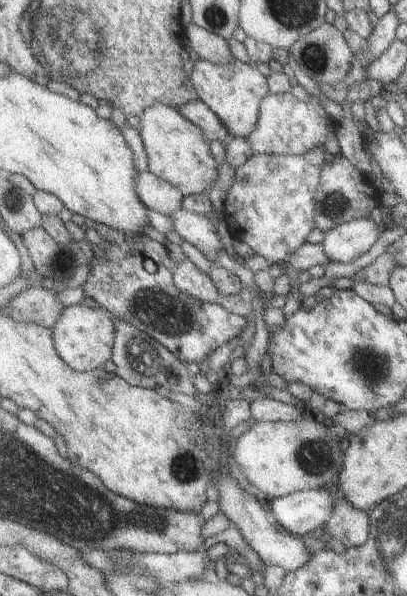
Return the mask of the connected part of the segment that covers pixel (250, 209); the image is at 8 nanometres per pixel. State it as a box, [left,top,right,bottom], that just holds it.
[226,154,322,262]

